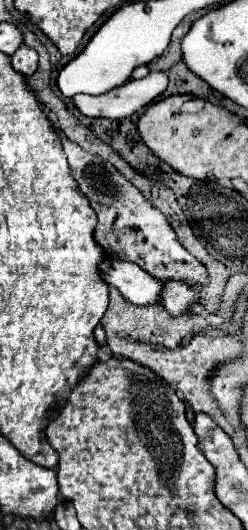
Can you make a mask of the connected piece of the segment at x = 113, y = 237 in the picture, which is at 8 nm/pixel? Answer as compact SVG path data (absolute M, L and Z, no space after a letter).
M55 128L55 132L61 138L71 174L77 180L79 190L85 194L91 208L97 212L95 240L103 248L105 256L111 260L117 258L133 262L151 276L155 276L157 280L173 278L189 286L205 284L207 282L205 266L197 264L197 260L179 244L167 218L161 216L161 212L149 200L145 200L145 196L129 180L125 180L123 174L113 164L77 148L77 144L73 144L69 138L61 136L61 130Z

